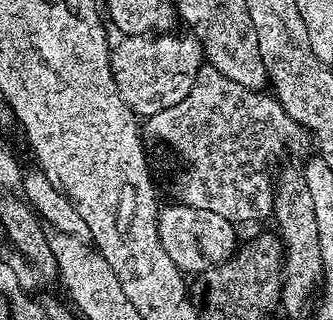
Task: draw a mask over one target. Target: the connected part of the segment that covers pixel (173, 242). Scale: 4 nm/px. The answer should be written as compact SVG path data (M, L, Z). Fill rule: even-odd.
M174 202L167 207L164 205L158 211L157 225L164 250L183 274L200 274L207 269L215 268L230 259L238 247L236 225L223 218L221 214L212 213L211 210L195 209Z

